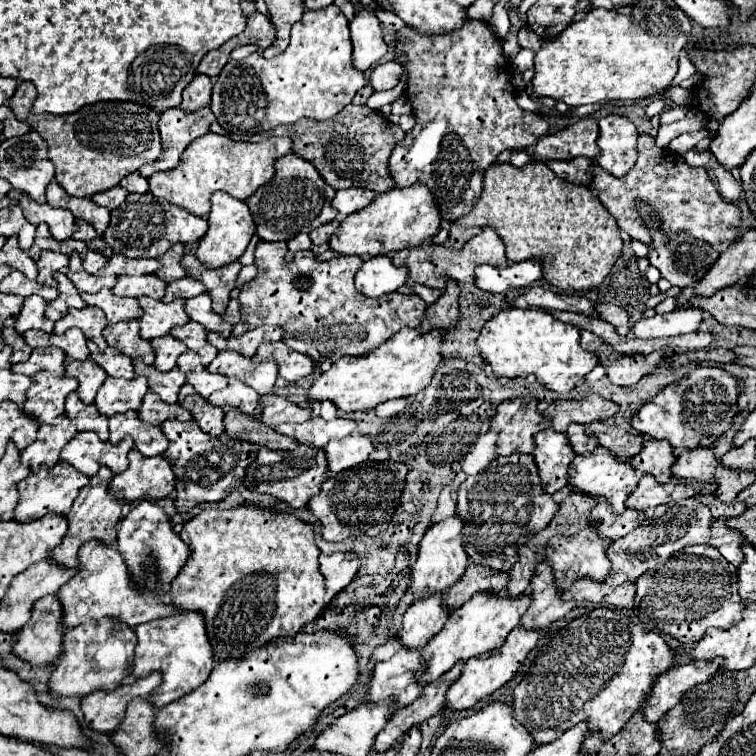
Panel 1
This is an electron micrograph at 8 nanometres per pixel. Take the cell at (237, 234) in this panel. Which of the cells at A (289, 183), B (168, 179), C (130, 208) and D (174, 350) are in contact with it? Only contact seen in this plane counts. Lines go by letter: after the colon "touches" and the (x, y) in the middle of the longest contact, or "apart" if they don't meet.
A: touches (251, 216)
B: touches (226, 194)
C: touches (206, 231)
D: apart

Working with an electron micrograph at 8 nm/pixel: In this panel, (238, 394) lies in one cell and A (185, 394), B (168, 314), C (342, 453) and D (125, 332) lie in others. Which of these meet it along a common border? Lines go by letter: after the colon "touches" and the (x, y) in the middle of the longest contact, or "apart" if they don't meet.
A: touches (214, 405)
B: apart
C: apart
D: apart

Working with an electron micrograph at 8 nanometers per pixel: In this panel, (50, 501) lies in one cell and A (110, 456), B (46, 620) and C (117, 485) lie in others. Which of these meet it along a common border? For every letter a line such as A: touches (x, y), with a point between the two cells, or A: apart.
A: touches (76, 469)
B: apart
C: apart

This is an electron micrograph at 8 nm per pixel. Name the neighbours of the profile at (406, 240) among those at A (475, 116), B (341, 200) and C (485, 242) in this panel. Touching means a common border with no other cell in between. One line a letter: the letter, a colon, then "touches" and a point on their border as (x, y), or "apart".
A: touches (430, 194)
B: touches (361, 210)
C: touches (410, 248)

